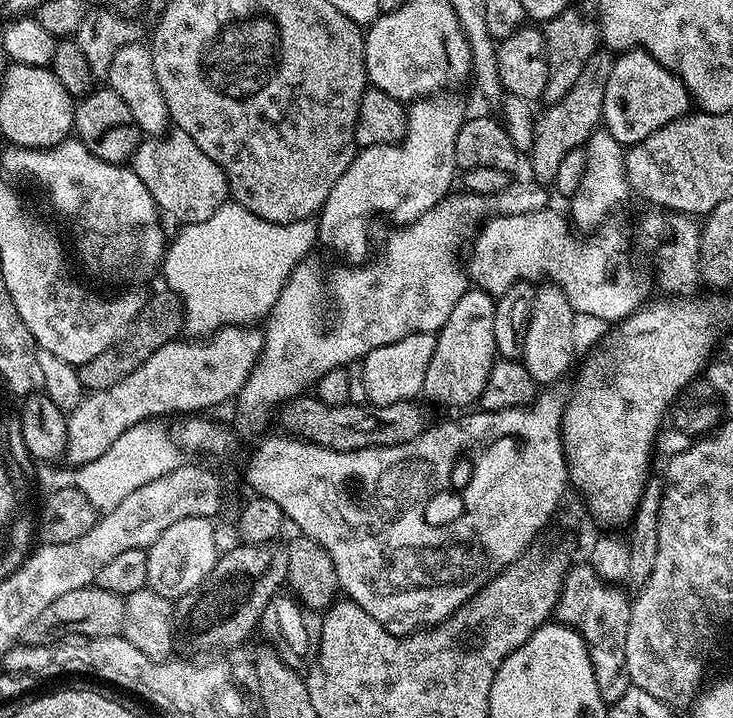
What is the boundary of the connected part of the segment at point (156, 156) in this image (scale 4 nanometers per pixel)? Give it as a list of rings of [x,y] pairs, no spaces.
[[[173,127],[171,131],[159,138],[141,139],[134,150],[130,167],[138,178],[142,178],[142,186],[150,190],[157,208],[161,213],[180,220],[181,225],[194,222],[206,222],[218,206],[229,203],[228,183],[224,171],[218,167],[202,150],[198,150],[198,142],[186,134],[186,130]]]

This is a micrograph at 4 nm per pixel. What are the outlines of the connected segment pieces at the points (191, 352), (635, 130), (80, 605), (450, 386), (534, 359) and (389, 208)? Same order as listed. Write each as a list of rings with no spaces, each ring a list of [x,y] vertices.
[[[229,324],[226,328],[220,328],[207,338],[177,338],[166,342],[134,374],[126,374],[122,382],[110,386],[101,392],[88,392],[72,412],[67,413],[68,417],[68,441],[64,456],[72,463],[72,466],[79,466],[86,462],[94,462],[94,458],[102,458],[126,430],[130,430],[136,424],[142,424],[146,420],[156,420],[168,416],[171,412],[176,414],[200,414],[204,408],[216,408],[224,404],[228,399],[239,397],[246,378],[250,378],[250,370],[258,362],[264,345],[264,333],[256,326],[241,326]]]
[[[632,48],[629,52],[621,52],[613,59],[610,78],[606,82],[606,94],[602,98],[603,127],[618,138],[618,142],[631,146],[650,138],[654,130],[660,130],[680,116],[689,115],[694,101],[689,96],[686,86],[666,66],[662,66],[655,58],[640,48]]]
[[[89,586],[55,599],[38,618],[34,618],[34,622],[30,622],[30,626],[26,626],[22,640],[24,644],[55,645],[69,638],[106,638],[121,635],[125,623],[125,597]]]
[[[475,286],[469,287],[462,298],[458,298],[450,318],[446,318],[439,332],[435,333],[436,345],[430,366],[426,366],[423,399],[444,408],[460,408],[456,410],[467,409],[479,401],[498,356],[494,342],[495,309],[496,300],[492,295]]]
[[[541,283],[536,289],[534,310],[530,310],[530,326],[526,330],[522,363],[530,370],[530,378],[538,386],[552,386],[568,372],[576,352],[576,320],[578,313],[570,306],[570,298],[557,284]]]
[[[437,94],[423,96],[420,100],[411,101],[407,105],[408,129],[398,144],[375,144],[369,148],[360,148],[356,157],[350,162],[346,174],[334,182],[334,190],[326,198],[324,207],[318,213],[318,240],[323,244],[336,244],[340,240],[340,231],[347,224],[360,220],[363,216],[389,216],[393,225],[407,226],[426,210],[430,210],[438,201],[453,191],[452,179],[458,176],[454,142],[458,142],[458,130],[464,125],[465,101],[456,94]]]

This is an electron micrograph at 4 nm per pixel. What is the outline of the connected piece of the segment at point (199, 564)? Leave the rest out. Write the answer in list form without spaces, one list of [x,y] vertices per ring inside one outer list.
[[[182,518],[182,522],[174,522],[162,538],[158,538],[147,548],[146,562],[147,587],[153,588],[162,598],[170,601],[181,600],[190,590],[202,586],[206,574],[214,570],[218,547],[216,548],[216,528],[209,518]]]

